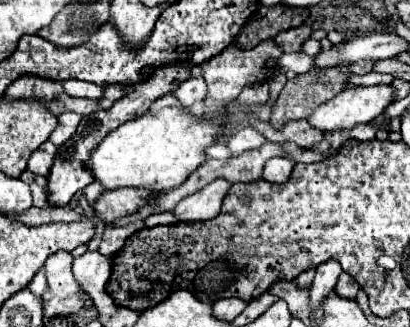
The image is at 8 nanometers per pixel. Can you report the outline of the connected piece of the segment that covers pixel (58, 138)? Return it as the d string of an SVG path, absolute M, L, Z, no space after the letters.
M65 112L59 116L59 122L57 122L57 128L53 130L53 134L49 136L49 140L55 144L55 146L61 146L65 144L77 130L81 122L81 116L75 114L75 112Z

